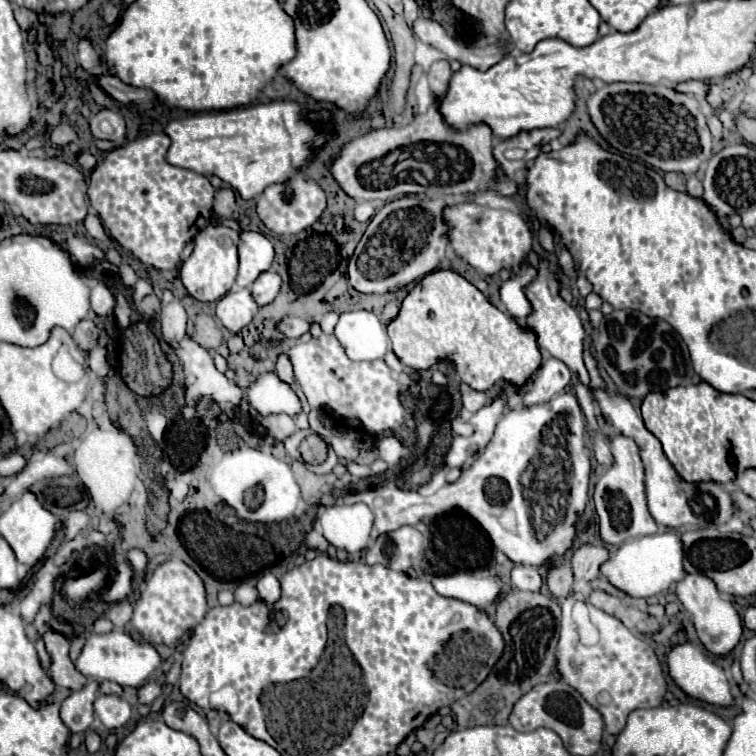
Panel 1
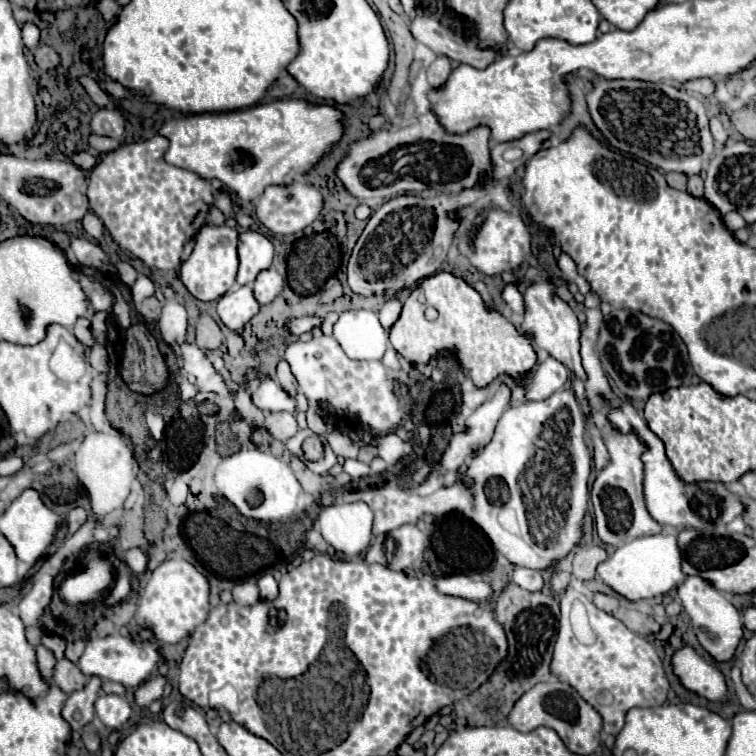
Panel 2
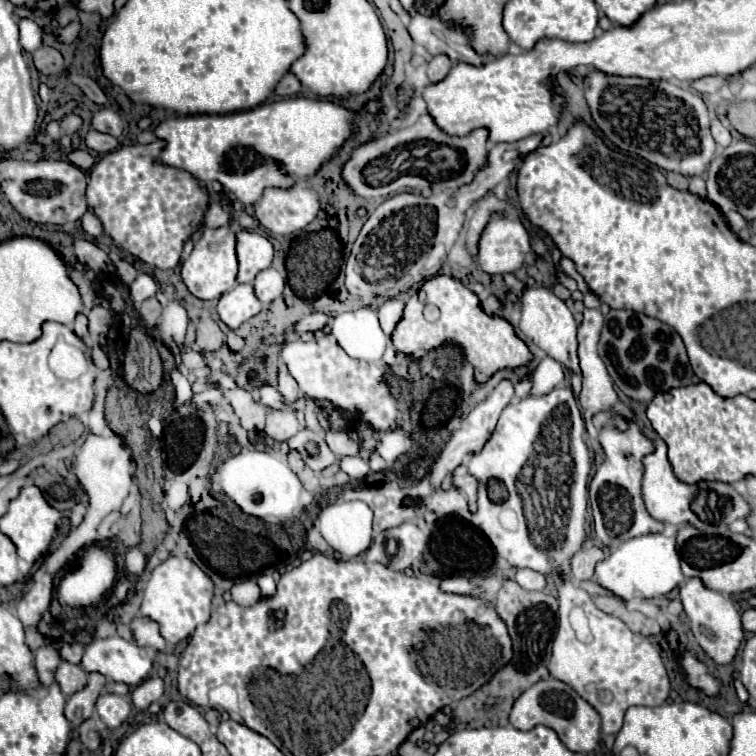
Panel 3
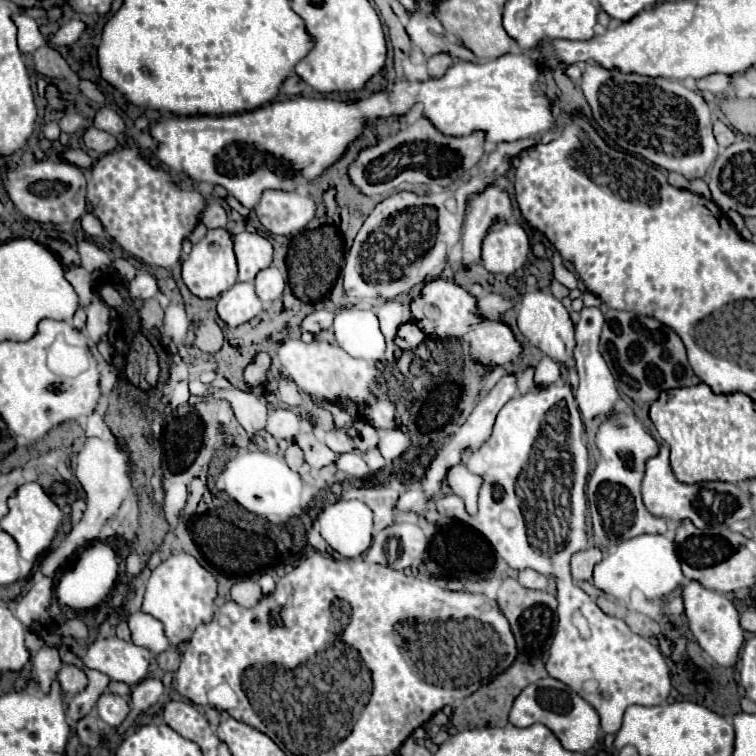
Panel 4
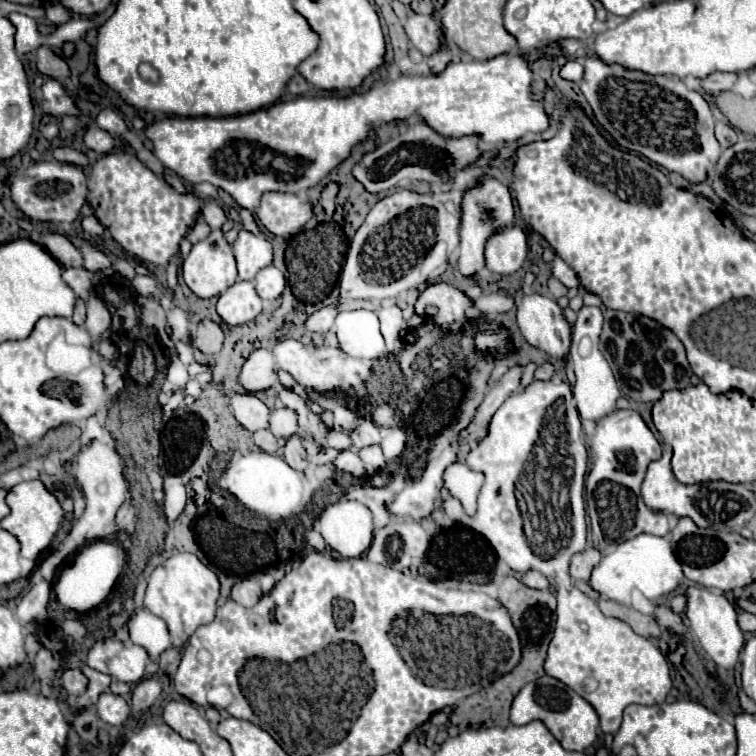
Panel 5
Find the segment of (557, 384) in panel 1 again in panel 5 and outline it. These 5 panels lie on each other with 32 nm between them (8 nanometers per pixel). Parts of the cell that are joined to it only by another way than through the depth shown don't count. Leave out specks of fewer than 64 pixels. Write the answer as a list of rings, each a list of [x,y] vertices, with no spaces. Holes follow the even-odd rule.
[[[544,360],[542,364],[538,364],[536,374],[534,374],[536,380],[552,380],[554,376],[556,376],[556,368],[554,368],[554,364],[548,362],[548,360]]]

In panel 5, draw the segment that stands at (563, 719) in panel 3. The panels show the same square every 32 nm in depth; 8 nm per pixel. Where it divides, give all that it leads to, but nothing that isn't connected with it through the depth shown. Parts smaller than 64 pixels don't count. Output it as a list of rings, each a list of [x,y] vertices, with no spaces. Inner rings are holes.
[[[542,676],[540,680],[526,684],[514,698],[514,704],[510,710],[510,722],[516,726],[524,726],[524,724],[530,724],[532,720],[544,722],[546,728],[554,734],[554,738],[566,750],[584,752],[598,738],[596,710],[582,696],[578,696],[572,688],[568,688],[566,684],[562,684],[560,680],[556,680],[552,676]]]

